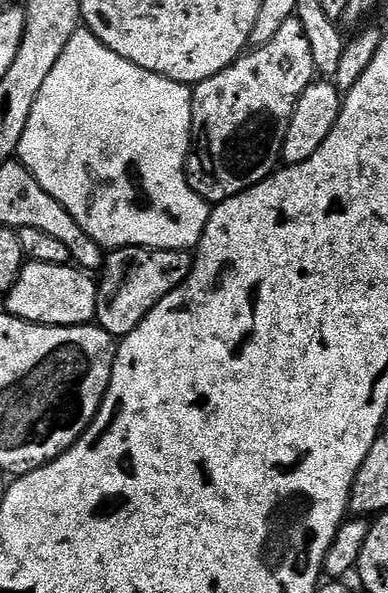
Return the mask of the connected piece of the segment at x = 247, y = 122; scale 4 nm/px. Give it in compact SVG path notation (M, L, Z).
M293 18L280 27L279 33L275 33L275 38L267 41L267 45L252 48L215 77L196 84L192 88L193 137L187 164L191 189L195 189L195 193L199 193L199 197L203 197L206 203L216 205L259 185L259 181L278 170L289 119L295 113L295 105L303 89L307 89L307 85L314 79L307 33L303 33L303 25L298 19Z

